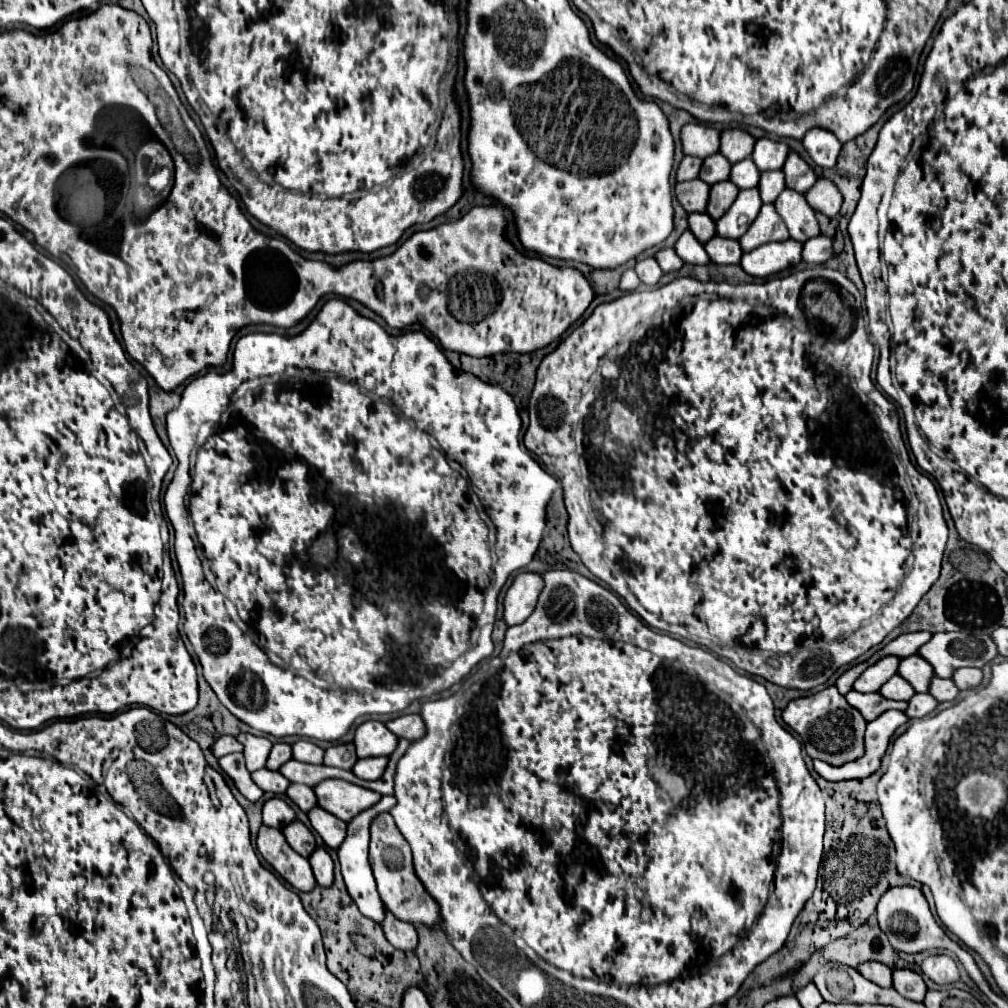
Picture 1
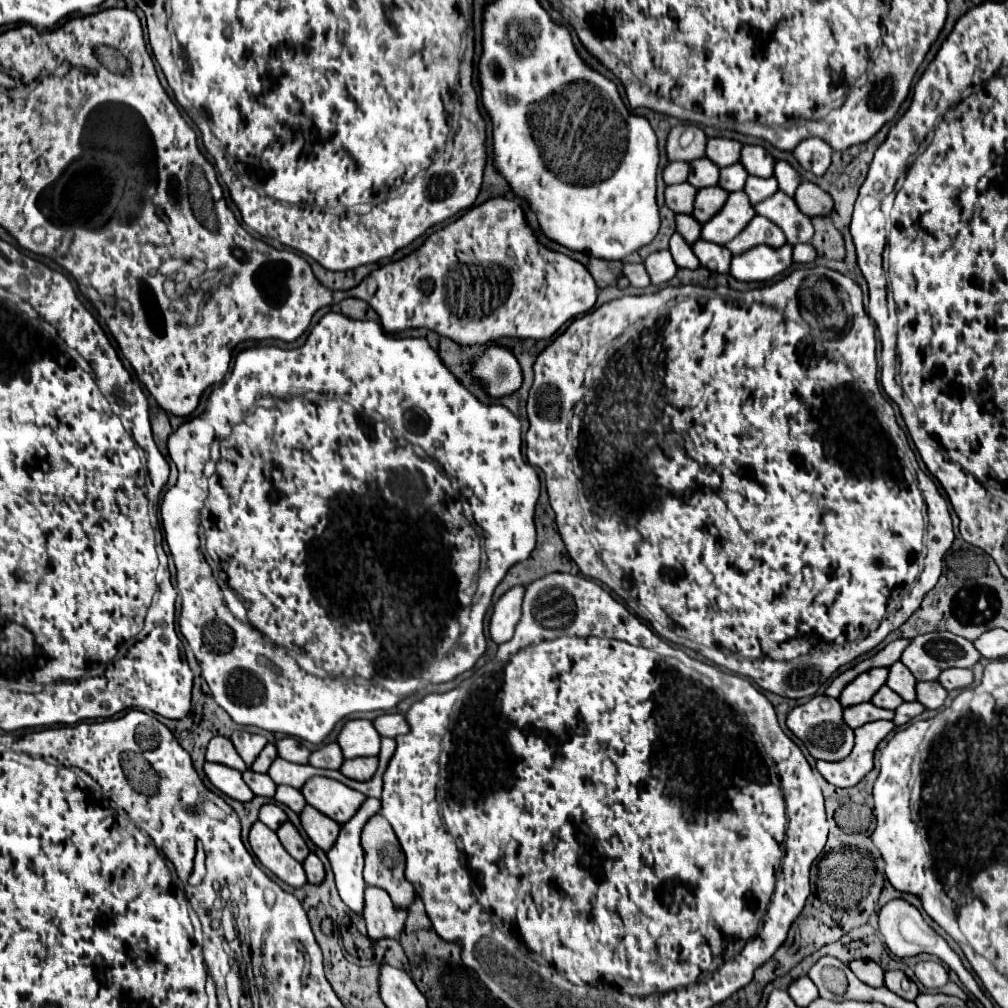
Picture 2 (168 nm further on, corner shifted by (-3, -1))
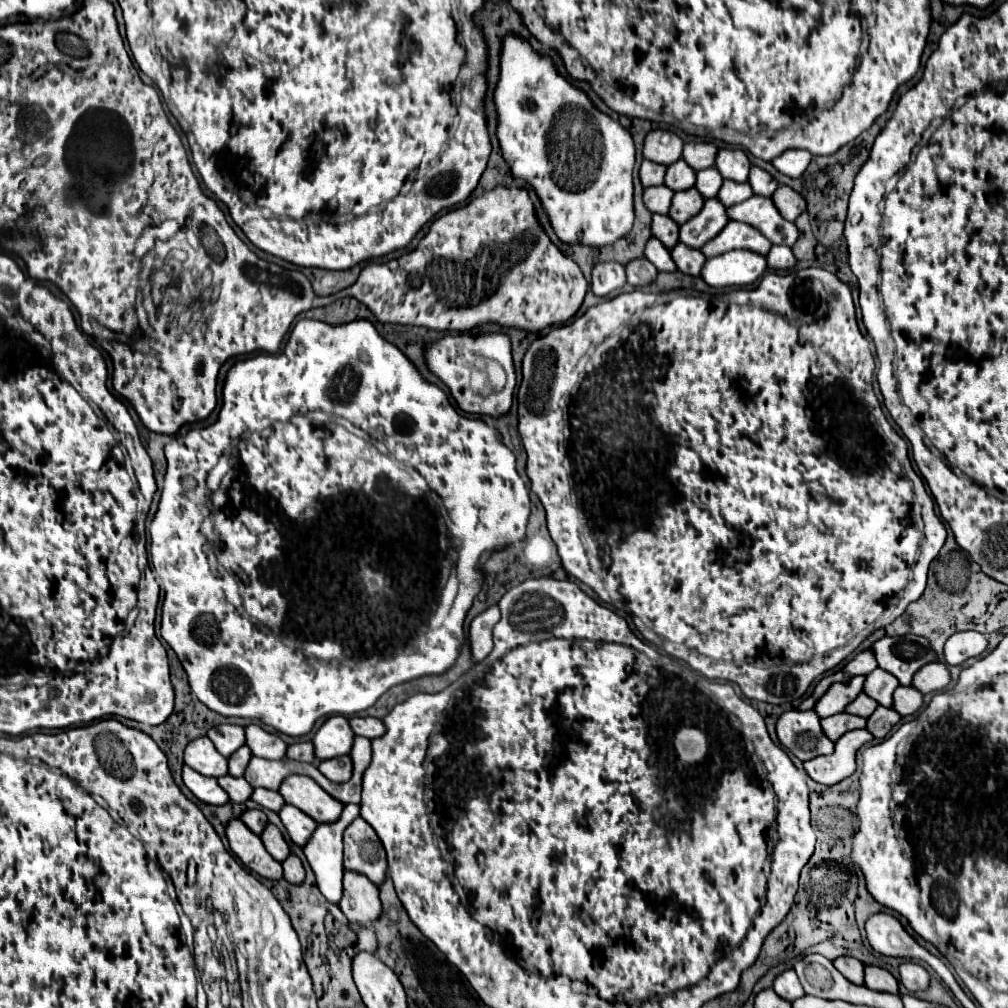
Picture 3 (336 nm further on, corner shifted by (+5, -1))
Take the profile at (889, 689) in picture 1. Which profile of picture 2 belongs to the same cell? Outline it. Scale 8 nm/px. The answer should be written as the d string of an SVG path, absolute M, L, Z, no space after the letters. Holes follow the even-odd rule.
M888 685L880 687L880 691L872 697L874 705L880 705L884 709L896 709L898 705L902 705L900 697L896 697L896 693L892 693L892 689L888 689Z

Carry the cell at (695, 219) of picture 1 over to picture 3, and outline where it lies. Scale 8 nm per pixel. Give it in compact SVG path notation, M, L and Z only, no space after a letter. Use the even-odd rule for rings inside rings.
M652 215L652 235L672 249L678 243L678 225L668 215Z

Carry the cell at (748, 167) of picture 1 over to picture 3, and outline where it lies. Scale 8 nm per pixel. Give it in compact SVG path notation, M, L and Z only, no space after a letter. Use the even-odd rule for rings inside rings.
M714 167L696 171L696 189L704 199L716 197L716 193L720 191L720 185L722 185L722 177Z

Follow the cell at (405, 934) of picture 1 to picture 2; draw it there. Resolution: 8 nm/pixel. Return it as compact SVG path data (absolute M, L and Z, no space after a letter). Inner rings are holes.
M380 887L366 889L366 907L364 919L370 939L392 937L398 939L404 931L404 921L408 917L406 909L394 909L390 895Z

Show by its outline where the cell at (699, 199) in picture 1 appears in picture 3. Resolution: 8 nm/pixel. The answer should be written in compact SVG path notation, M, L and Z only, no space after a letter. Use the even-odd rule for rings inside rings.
M658 185L658 187L648 187L648 189L644 189L642 199L644 199L644 205L648 207L650 213L668 215L672 195L674 195L672 189L668 189L666 185Z

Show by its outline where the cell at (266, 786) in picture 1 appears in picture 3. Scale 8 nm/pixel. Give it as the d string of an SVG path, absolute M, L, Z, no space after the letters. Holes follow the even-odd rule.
M224 775L224 777L218 777L218 785L228 793L232 803L244 803L244 801L250 799L252 787L248 785L248 781L244 777L236 779L236 777Z

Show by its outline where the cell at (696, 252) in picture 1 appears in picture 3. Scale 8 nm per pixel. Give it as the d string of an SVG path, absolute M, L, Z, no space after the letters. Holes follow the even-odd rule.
M650 237L648 245L644 247L644 257L658 269L658 271L676 271L676 265L670 257L670 251L656 239Z

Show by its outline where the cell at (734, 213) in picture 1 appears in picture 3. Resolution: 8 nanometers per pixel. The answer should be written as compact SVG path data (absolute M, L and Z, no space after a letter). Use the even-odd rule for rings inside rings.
M716 197L706 199L702 211L684 225L680 225L680 243L700 249L704 243L714 239L726 227L728 221L730 219L726 215L726 207L720 205Z

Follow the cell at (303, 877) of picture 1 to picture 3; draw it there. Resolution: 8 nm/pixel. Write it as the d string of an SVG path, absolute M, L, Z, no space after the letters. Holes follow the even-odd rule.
M240 819L226 823L226 837L232 853L264 879L282 879L282 865L264 849L258 835L246 829Z

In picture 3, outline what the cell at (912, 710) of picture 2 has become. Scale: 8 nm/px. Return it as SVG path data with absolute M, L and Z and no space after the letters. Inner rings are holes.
M878 707L872 715L870 715L870 719L868 719L868 723L866 723L866 729L876 737L876 739L882 739L882 737L886 737L888 733L890 733L890 729L900 721L902 717L896 713L896 711L892 711L890 707Z

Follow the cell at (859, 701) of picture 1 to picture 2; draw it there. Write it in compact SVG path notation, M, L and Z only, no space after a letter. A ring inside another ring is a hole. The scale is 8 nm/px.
M870 701L844 709L844 721L852 729L858 729L858 727L862 727L862 725L866 725L870 721L878 721L878 719L894 719L894 711L880 709L880 707L872 705Z

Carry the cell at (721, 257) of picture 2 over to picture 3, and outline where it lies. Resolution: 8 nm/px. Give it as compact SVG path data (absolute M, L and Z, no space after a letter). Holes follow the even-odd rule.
M678 243L670 253L672 253L672 261L676 261L678 271L682 271L686 275L700 275L700 269L706 261L702 251Z

